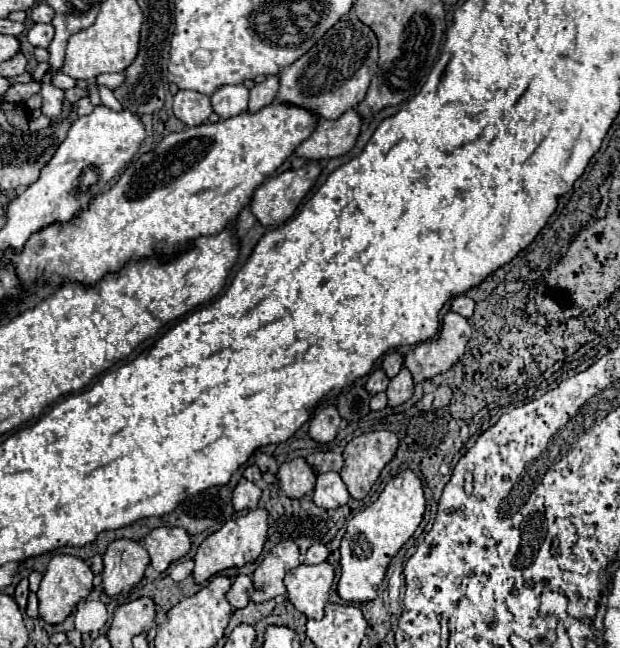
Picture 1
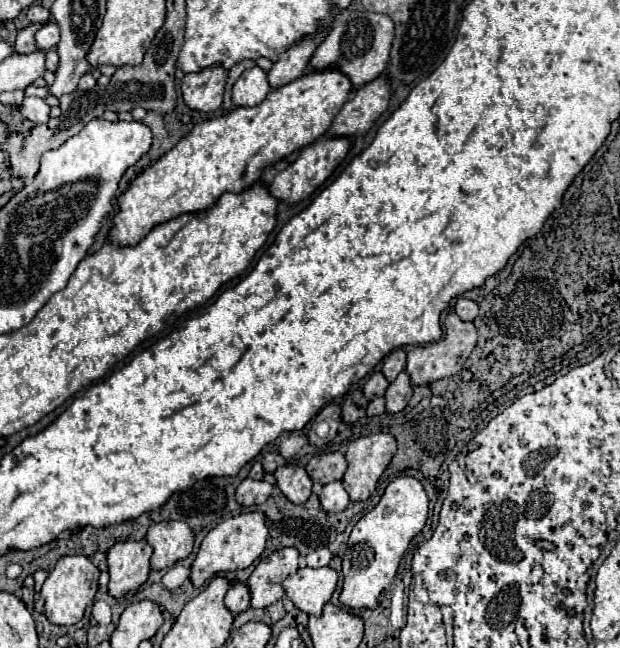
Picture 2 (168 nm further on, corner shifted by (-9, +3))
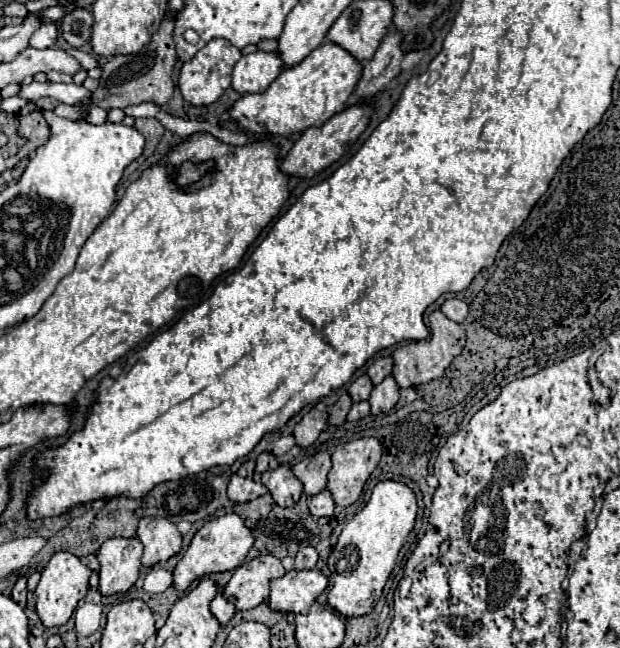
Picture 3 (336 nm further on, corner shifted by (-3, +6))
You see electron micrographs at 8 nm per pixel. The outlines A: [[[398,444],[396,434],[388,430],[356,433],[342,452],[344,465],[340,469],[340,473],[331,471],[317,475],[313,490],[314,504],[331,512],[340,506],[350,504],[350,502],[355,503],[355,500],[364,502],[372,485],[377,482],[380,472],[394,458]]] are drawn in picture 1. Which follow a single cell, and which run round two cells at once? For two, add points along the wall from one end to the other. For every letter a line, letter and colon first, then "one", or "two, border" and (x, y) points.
A: two, border (340, 473), (339, 477), (352, 501)

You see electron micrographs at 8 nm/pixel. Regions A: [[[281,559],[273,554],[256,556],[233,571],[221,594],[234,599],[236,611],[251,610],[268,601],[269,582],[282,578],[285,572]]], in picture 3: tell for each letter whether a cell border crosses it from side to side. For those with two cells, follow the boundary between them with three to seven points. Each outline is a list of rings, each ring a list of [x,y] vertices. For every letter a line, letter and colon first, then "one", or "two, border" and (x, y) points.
A: one

